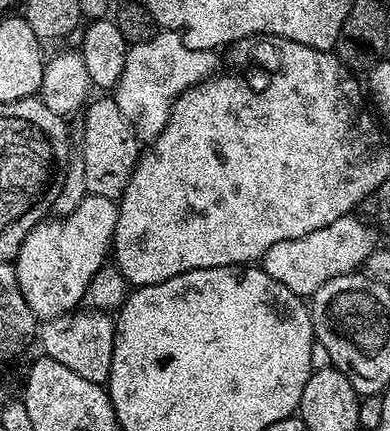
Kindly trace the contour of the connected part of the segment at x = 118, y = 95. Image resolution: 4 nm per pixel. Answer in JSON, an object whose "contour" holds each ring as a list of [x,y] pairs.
{"contour":[[[160,29],[144,42],[134,43],[125,56],[125,68],[121,80],[113,91],[121,116],[129,120],[140,143],[150,144],[165,128],[173,104],[189,88],[204,82],[220,69],[220,55],[214,50],[194,50],[183,41],[178,30]]]}

